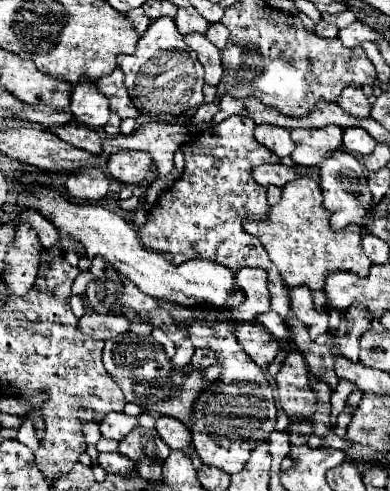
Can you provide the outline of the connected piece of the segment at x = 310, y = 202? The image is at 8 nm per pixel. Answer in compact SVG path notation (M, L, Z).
M298 177L282 189L282 199L278 205L270 207L268 221L244 221L244 229L256 235L266 249L272 263L280 269L286 287L306 285L314 295L312 301L316 309L330 309L328 297L324 295L324 281L332 271L352 271L358 277L368 277L370 259L362 251L362 229L358 225L348 225L340 231L330 227L328 209L324 209L322 193L316 181L310 177Z

